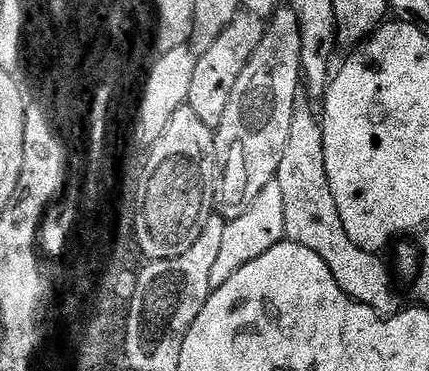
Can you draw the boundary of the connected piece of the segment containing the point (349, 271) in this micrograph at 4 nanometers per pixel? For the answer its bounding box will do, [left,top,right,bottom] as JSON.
[275,121,398,316]

